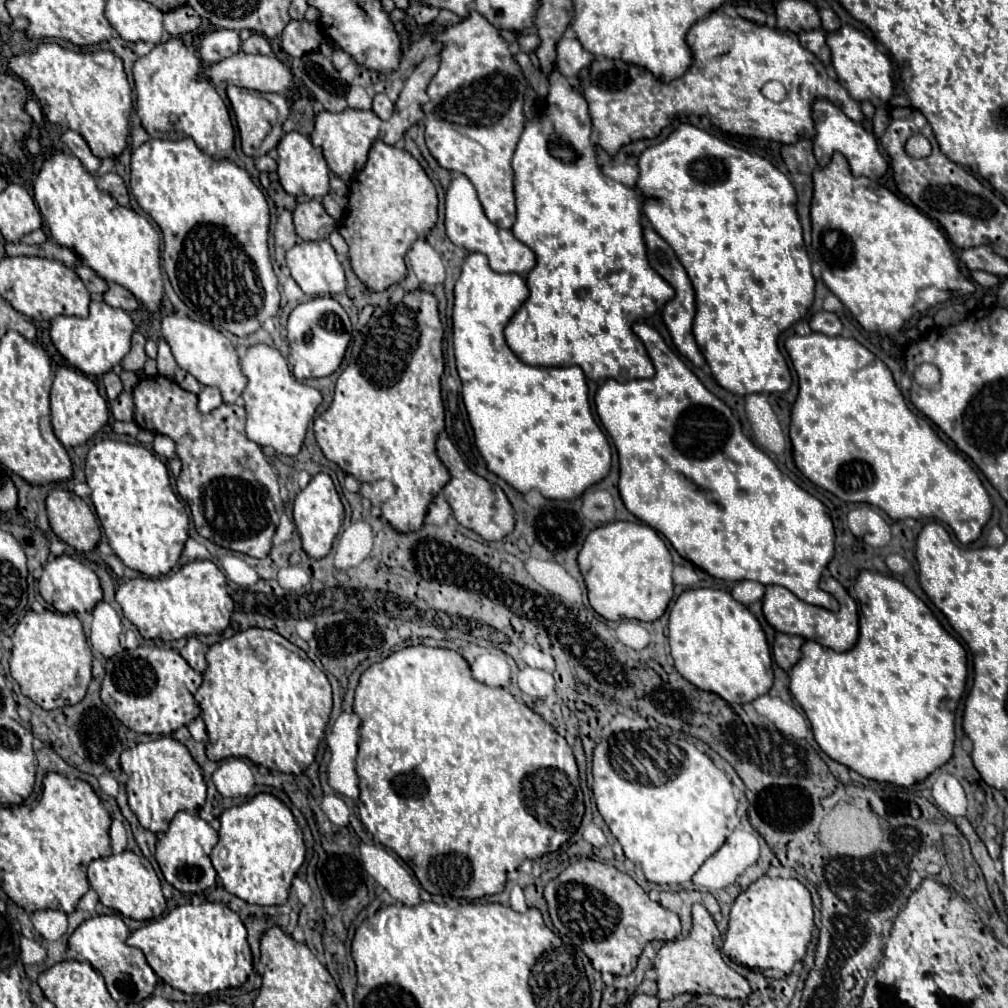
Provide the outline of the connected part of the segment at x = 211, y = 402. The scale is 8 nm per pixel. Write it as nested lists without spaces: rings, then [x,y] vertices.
[[[205,386],[199,394],[199,410],[201,412],[211,412],[215,408],[219,408],[223,404],[223,398],[221,398],[221,392],[219,388],[211,388],[211,386]]]

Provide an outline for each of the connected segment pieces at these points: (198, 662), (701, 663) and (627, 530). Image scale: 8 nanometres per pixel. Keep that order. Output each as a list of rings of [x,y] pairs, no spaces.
[[[196,636],[187,638],[187,643],[181,648],[181,656],[195,668],[197,672],[203,672],[207,668],[205,653],[207,646],[203,644]]]
[[[693,588],[685,590],[669,612],[669,642],[671,656],[679,674],[701,690],[719,694],[729,704],[747,704],[769,692],[773,686],[773,662],[765,632],[757,618],[725,590]]]
[[[616,521],[605,526],[595,528],[581,552],[579,552],[579,568],[585,578],[587,590],[589,590],[589,602],[597,614],[601,614],[605,620],[621,620],[621,618],[635,618],[641,622],[653,622],[663,616],[667,610],[671,598],[673,598],[673,560],[671,552],[661,540],[661,536],[645,523],[633,523]]]

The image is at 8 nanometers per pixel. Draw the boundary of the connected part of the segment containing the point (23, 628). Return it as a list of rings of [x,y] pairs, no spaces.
[[[29,610],[23,620],[17,624],[15,634],[11,636],[13,648],[11,648],[11,658],[9,658],[9,666],[11,666],[11,676],[13,680],[19,684],[21,692],[31,698],[37,706],[41,708],[63,708],[63,706],[71,706],[77,704],[79,700],[83,700],[87,686],[91,682],[91,648],[85,640],[85,632],[83,626],[79,622],[79,618],[75,614],[61,614],[61,612],[51,612],[45,610],[41,614]]]

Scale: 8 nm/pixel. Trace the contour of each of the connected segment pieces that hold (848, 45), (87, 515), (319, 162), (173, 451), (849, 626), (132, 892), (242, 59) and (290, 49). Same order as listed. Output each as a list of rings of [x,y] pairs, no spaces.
[[[841,26],[837,32],[827,36],[827,44],[831,48],[831,64],[837,72],[837,80],[855,100],[871,100],[875,106],[889,102],[893,94],[893,64],[891,58],[877,48],[875,40],[871,42],[871,38],[853,26]]]
[[[53,488],[45,500],[49,524],[57,538],[79,552],[89,552],[99,542],[99,526],[89,504],[75,492]]]
[[[289,132],[277,144],[277,152],[279,152],[277,174],[279,174],[281,186],[285,188],[287,194],[291,194],[291,196],[305,194],[309,198],[315,198],[315,196],[325,196],[329,192],[329,166],[323,158],[323,150],[313,148],[309,138],[305,138],[299,132]]]
[[[155,436],[155,442],[153,442],[153,450],[159,454],[159,456],[163,456],[163,458],[167,458],[167,460],[171,460],[171,458],[177,458],[177,448],[175,448],[175,442],[169,438],[169,436]]]
[[[767,586],[765,598],[763,598],[763,614],[775,630],[785,632],[785,634],[797,634],[807,640],[815,640],[817,644],[837,650],[837,652],[851,650],[859,638],[857,608],[855,608],[855,614],[841,614],[841,612],[843,612],[843,608],[839,612],[829,612],[821,606],[807,604],[783,586]]]
[[[125,850],[121,854],[93,860],[87,868],[87,878],[91,888],[99,894],[101,904],[117,910],[121,916],[133,920],[153,920],[159,918],[165,910],[165,898],[161,894],[159,878],[145,856],[137,856],[135,852]]]
[[[235,54],[221,60],[215,66],[205,66],[203,76],[211,78],[213,84],[225,82],[259,92],[295,94],[295,84],[289,68],[275,56],[263,54]]]
[[[291,20],[281,34],[281,46],[289,56],[303,56],[307,52],[319,50],[321,38],[323,36],[315,24],[307,20]]]

